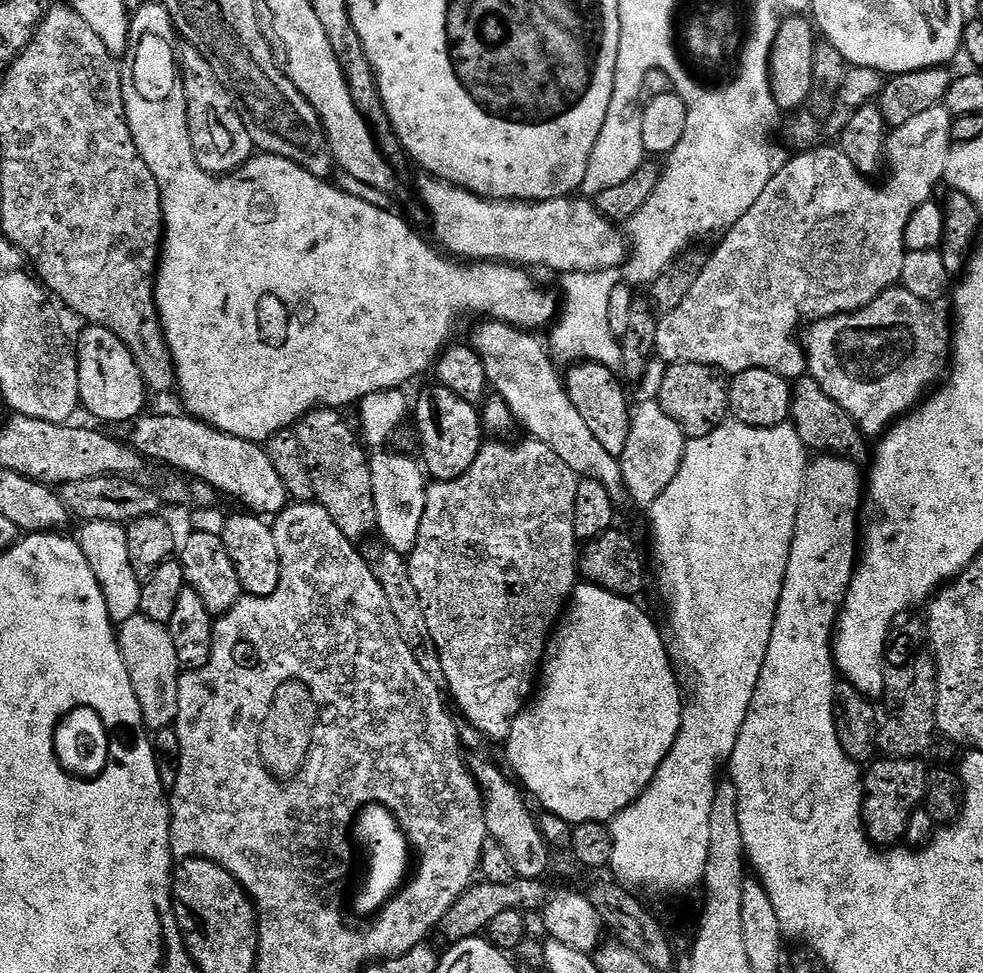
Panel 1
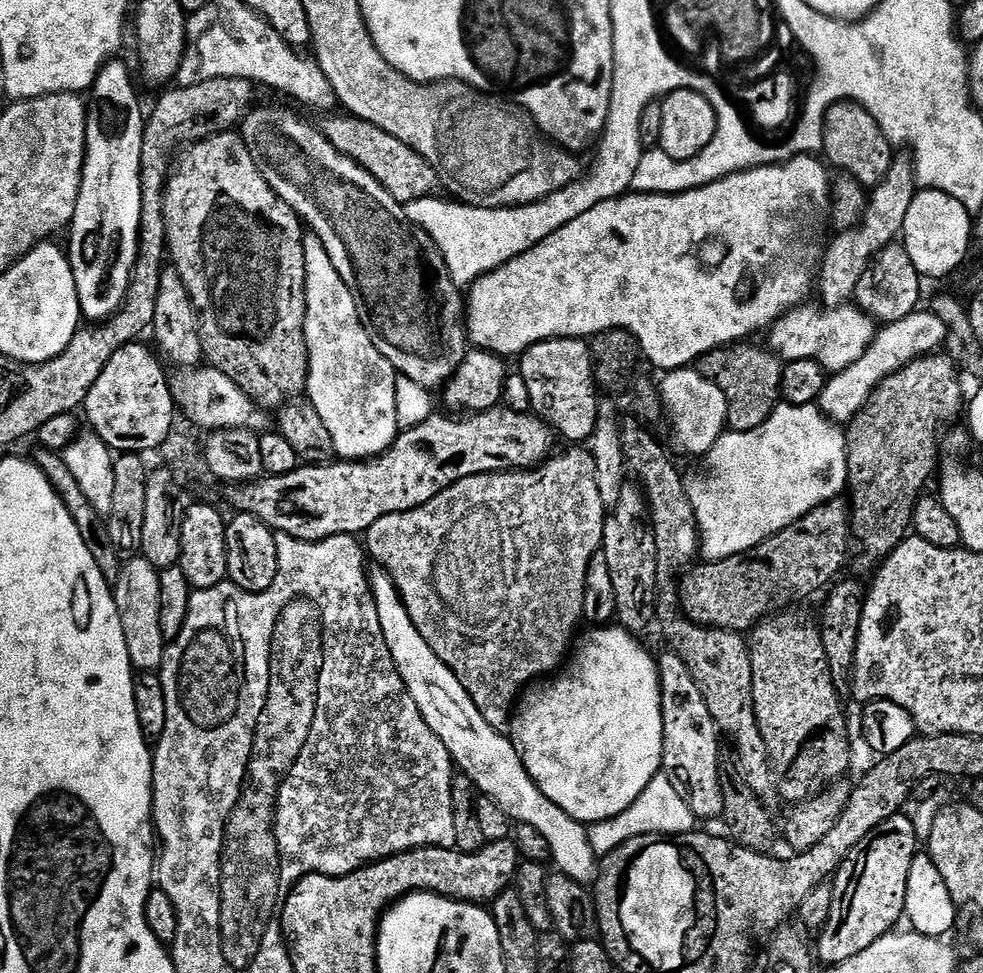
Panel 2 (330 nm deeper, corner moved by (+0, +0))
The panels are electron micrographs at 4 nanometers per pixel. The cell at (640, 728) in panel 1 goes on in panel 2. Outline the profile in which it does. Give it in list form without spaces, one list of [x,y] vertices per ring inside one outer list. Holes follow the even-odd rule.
[[[596,626],[592,630],[593,632],[584,641],[581,639],[575,645],[566,667],[559,674],[556,674],[561,674],[561,676],[556,676],[553,680],[541,678],[529,684],[514,708],[514,732],[516,728],[514,743],[526,770],[532,776],[532,781],[539,786],[542,794],[546,794],[546,798],[550,798],[550,802],[554,802],[559,808],[566,810],[566,814],[570,814],[585,826],[591,826],[600,820],[614,819],[616,815],[622,814],[646,790],[651,780],[661,771],[664,763],[663,690],[660,687],[660,669],[657,657],[655,655],[652,657],[639,644],[640,640],[621,626]]]

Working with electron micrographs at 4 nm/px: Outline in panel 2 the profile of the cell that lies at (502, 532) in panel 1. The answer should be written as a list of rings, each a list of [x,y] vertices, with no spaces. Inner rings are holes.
[[[572,446],[569,448],[572,448],[569,452],[564,452],[561,456],[553,455],[535,468],[515,472],[487,472],[486,474],[474,474],[470,478],[462,478],[462,482],[454,482],[454,486],[442,490],[442,494],[438,494],[433,500],[414,510],[386,514],[386,518],[378,518],[378,522],[374,522],[374,526],[370,526],[366,533],[367,555],[371,559],[373,556],[380,563],[377,565],[392,575],[393,582],[400,589],[400,597],[404,599],[406,610],[414,626],[418,626],[422,638],[426,638],[434,654],[438,654],[438,658],[442,658],[442,662],[446,662],[446,666],[452,668],[452,673],[456,675],[458,682],[462,682],[466,694],[470,694],[474,706],[478,706],[482,718],[486,718],[486,722],[490,722],[494,730],[502,733],[509,731],[514,720],[514,705],[519,701],[524,689],[541,679],[547,673],[544,672],[547,668],[557,667],[556,669],[559,669],[565,663],[577,639],[576,627],[585,619],[584,599],[591,559],[594,558],[596,552],[601,551],[604,543],[606,509],[598,486],[598,469],[595,465],[595,458],[587,447]]]

